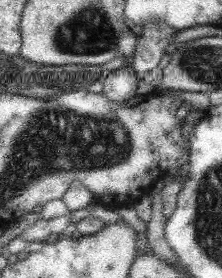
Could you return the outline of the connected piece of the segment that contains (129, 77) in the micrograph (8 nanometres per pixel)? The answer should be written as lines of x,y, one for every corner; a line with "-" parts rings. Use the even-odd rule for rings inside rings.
127,65
115,71
110,71
101,82
102,95
111,102
126,102
135,95
134,91
139,82
137,76

